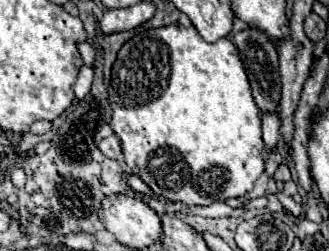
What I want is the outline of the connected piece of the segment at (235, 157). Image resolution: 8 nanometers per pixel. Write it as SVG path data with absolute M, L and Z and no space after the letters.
M168 25L160 29L150 29L146 33L140 33L132 37L128 43L122 45L118 51L118 59L112 67L112 83L108 87L108 101L112 105L112 121L110 127L118 135L124 161L130 167L134 175L138 175L158 197L166 197L170 201L180 201L186 205L212 205L214 201L226 201L234 197L246 195L252 187L254 181L264 173L264 141L260 135L260 109L256 107L252 93L250 93L250 83L244 71L244 65L238 57L238 51L230 39L220 39L216 43L206 43L200 33L194 27L182 27L182 25Z

